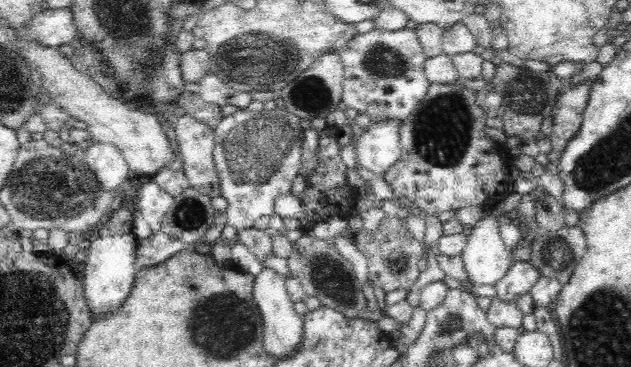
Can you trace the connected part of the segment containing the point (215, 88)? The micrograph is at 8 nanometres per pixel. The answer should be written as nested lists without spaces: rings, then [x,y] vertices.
[[[210,73],[199,83],[187,83],[185,92],[199,94],[206,102],[220,107],[235,105],[240,109],[246,109],[253,101],[249,91],[235,90],[234,87],[223,82],[218,75]]]

